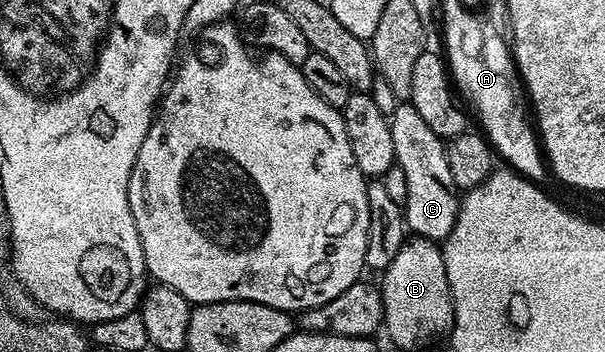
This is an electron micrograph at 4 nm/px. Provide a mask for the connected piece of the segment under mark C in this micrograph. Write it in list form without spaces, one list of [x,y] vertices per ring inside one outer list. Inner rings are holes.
[[[399,103],[389,120],[393,131],[395,164],[403,170],[408,183],[403,219],[414,236],[442,243],[453,231],[453,223],[457,223],[461,200],[460,190],[453,183],[453,171],[449,171],[444,138],[438,137],[409,103]]]

